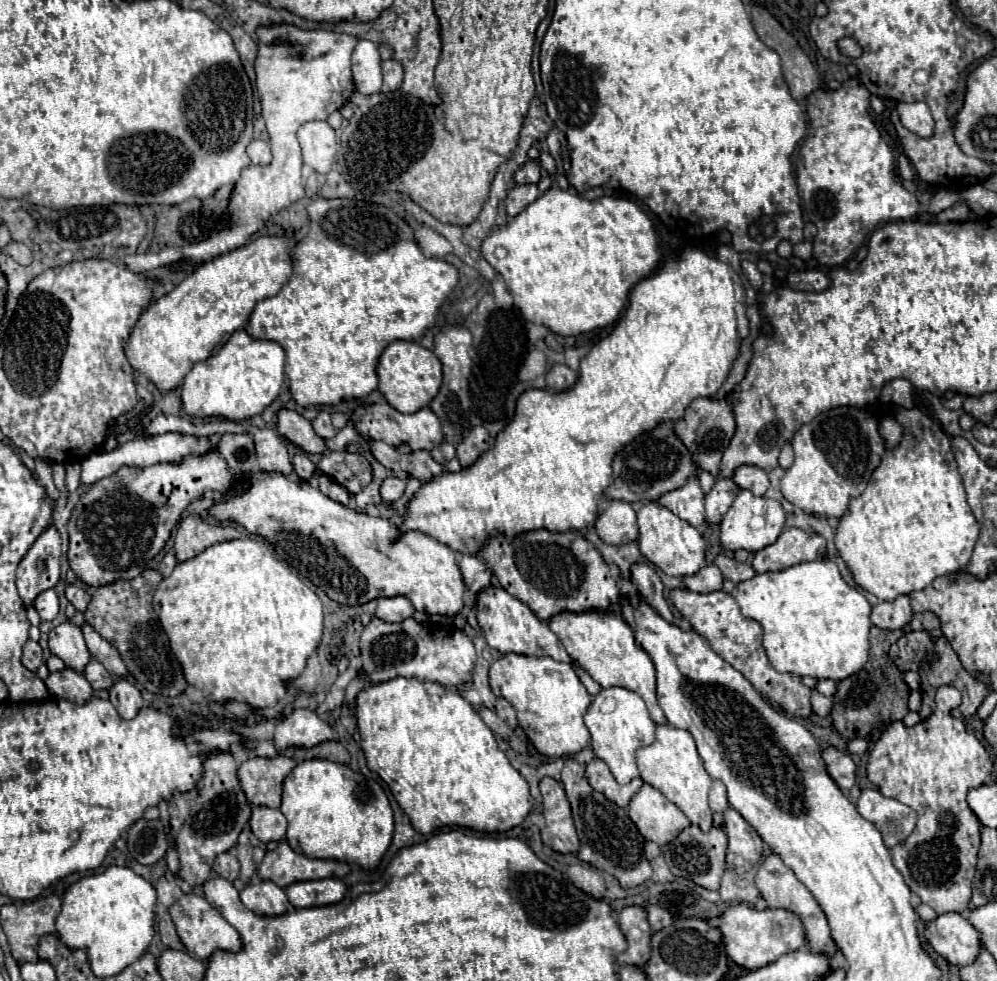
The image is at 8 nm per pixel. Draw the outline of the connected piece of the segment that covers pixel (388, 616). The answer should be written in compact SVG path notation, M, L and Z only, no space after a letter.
M383 597L383 599L377 599L377 603L379 605L375 615L387 623L401 623L415 613L407 597Z

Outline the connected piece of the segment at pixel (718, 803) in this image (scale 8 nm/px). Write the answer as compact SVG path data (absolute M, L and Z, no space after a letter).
M713 781L713 787L709 791L709 807L713 813L723 813L729 807L727 801L727 791L721 781Z

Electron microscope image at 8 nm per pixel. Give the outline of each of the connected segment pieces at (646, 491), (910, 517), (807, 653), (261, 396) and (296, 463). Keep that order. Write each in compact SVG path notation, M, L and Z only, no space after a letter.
M667 421L665 425L659 425L649 433L643 433L633 443L629 443L615 457L613 471L615 471L615 483L605 491L605 497L627 501L627 503L655 501L659 495L683 487L689 477L699 475L693 453L679 441L671 421Z
M897 407L893 413L905 427L905 437L897 449L883 453L865 493L849 503L849 513L841 517L835 535L837 551L851 571L853 581L879 601L895 601L899 595L925 589L937 577L963 569L971 561L973 545L979 535L979 525L967 505L949 437L941 425L917 407Z
M829 559L793 565L781 573L755 575L749 581L741 581L735 587L733 597L739 603L741 613L763 627L763 647L765 647L767 659L779 673L793 673L799 677L809 675L815 679L841 681L857 673L857 669L861 669L861 665L865 665L869 657L871 605L859 591L851 589L841 579L837 565Z
M243 329L233 333L217 355L197 363L181 389L181 411L189 417L223 417L229 421L251 419L277 397L285 373L285 351L279 343L251 339Z
M303 453L303 455L295 455L293 459L293 469L295 473L303 479L303 481L309 481L313 477L313 473L317 471L317 467L309 461L309 457Z

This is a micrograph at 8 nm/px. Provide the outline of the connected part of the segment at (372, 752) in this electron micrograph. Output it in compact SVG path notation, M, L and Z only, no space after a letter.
M395 677L391 681L385 683L377 683L371 687L365 687L356 697L355 717L357 719L357 727L361 733L361 749L367 757L367 767L375 773L379 773L379 777L389 785L393 797L397 799L399 807L409 815L411 825L415 827L415 831L429 835L439 827L469 827L475 831L483 831L483 833L505 833L515 825L521 825L523 819L527 817L527 813L531 811L533 799L529 795L529 785L527 781L509 765L507 757L503 751L497 749L497 741L491 733L491 729L483 723L483 719L479 717L479 713L455 691L455 689L447 689L443 685L437 683L429 683L429 681L419 681L419 679L405 679L405 677Z

